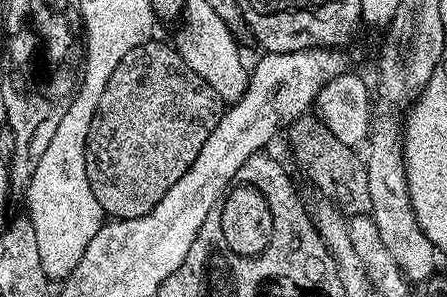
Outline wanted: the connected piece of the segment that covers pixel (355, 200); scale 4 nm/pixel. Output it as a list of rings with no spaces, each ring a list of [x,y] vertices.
[[[304,113],[288,122],[289,149],[297,165],[313,180],[326,202],[332,203],[349,217],[363,217],[371,211],[371,190],[367,184],[367,171],[362,154],[356,148],[341,143],[321,122],[320,116]]]

